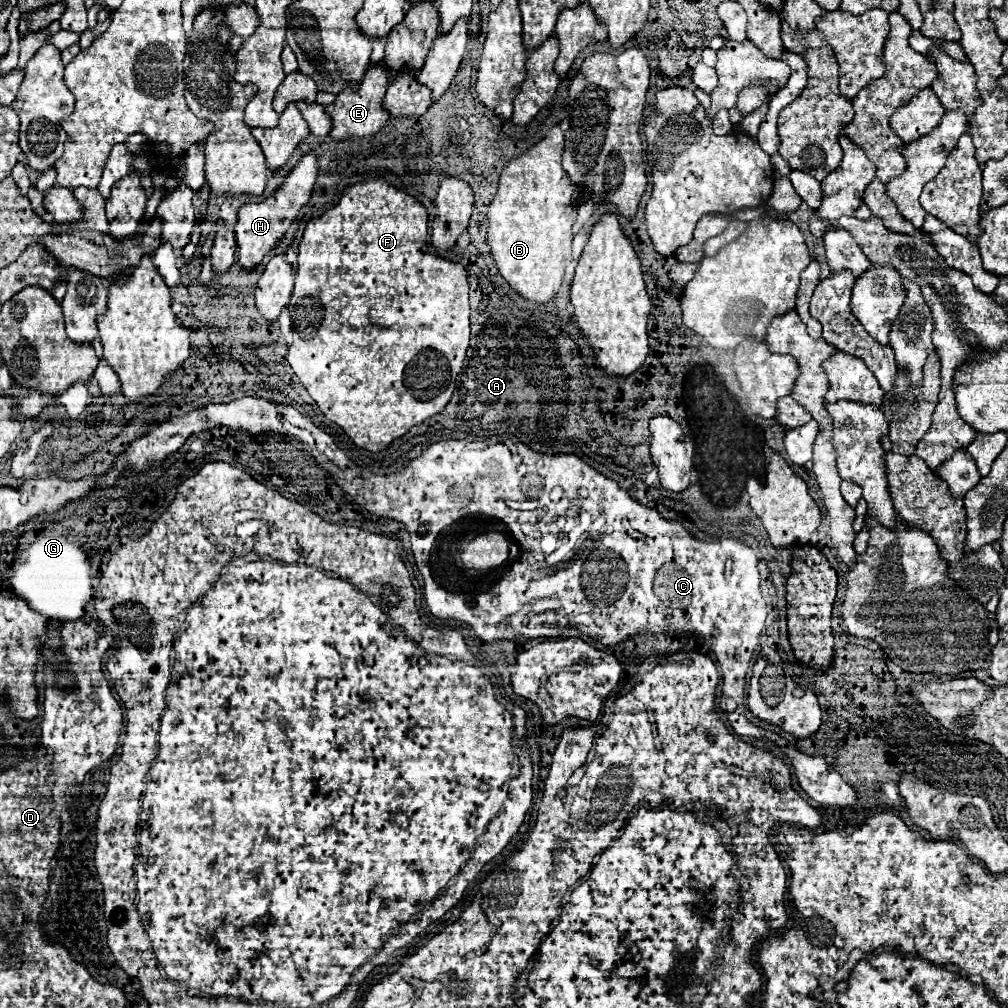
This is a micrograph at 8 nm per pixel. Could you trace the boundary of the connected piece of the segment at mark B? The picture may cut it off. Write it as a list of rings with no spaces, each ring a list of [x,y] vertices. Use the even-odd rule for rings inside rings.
[[[556,123],[546,137],[504,165],[498,191],[488,205],[488,245],[494,263],[516,293],[536,303],[546,303],[560,291],[564,269],[572,259],[572,225],[580,193],[564,173],[562,155],[564,133]]]

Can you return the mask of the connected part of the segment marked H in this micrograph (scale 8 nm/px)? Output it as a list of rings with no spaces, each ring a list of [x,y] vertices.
[[[308,151],[302,155],[302,159],[294,165],[294,169],[284,177],[284,183],[270,197],[266,197],[262,203],[244,203],[240,207],[234,235],[240,249],[238,259],[246,269],[256,267],[264,259],[264,255],[278,243],[278,239],[288,231],[290,223],[298,217],[300,207],[308,203],[316,177],[318,177],[316,155]]]

